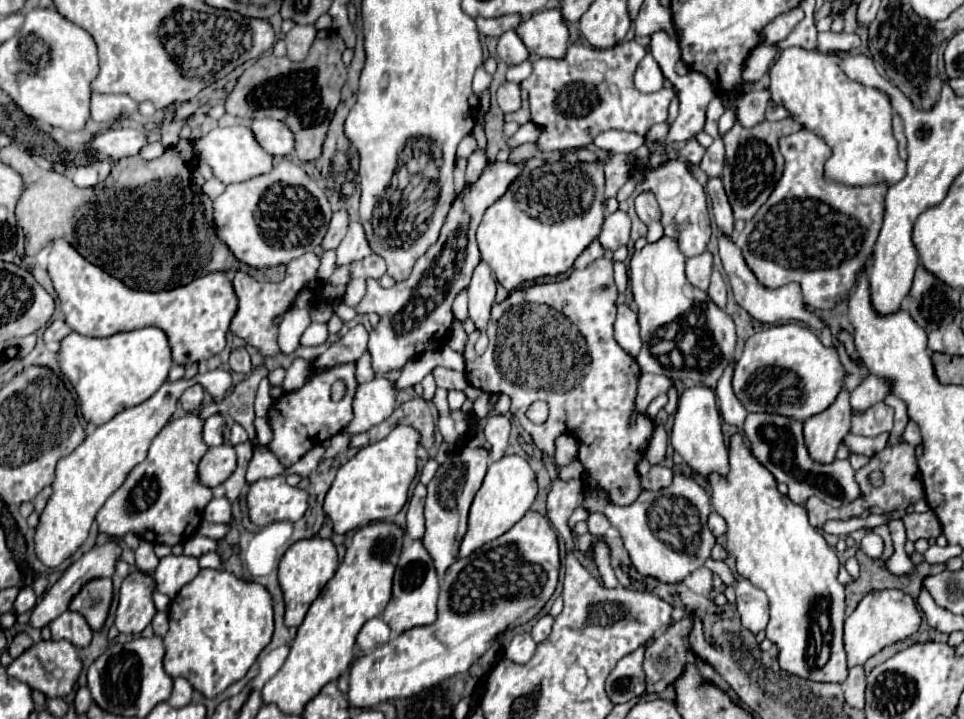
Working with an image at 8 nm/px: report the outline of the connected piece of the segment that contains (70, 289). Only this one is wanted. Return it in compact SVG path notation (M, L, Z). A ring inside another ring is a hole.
M57 238L51 246L47 270L61 302L65 322L71 326L73 332L103 338L117 332L155 326L167 334L173 364L179 366L185 366L189 362L201 362L219 354L225 348L229 322L237 312L235 290L223 272L211 272L193 280L187 286L165 292L131 290L121 280L87 262L63 238Z

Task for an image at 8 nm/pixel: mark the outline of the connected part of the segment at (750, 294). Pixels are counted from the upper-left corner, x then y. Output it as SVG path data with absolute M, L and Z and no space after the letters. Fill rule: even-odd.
M719 234L719 256L721 256L723 268L725 268L727 276L729 276L729 284L731 284L731 290L733 290L733 296L735 296L737 304L743 310L747 310L751 314L751 318L755 318L759 322L769 322L769 324L787 322L787 320L801 320L801 322L805 322L805 324L809 324L811 328L817 328L817 330L821 330L825 326L825 322L821 322L815 314L805 310L805 304L801 302L801 290L799 290L797 284L781 286L777 290L769 290L769 288L761 286L757 282L755 274L745 264L745 260L741 256L741 250L737 248L735 240L731 236L727 236L727 234Z

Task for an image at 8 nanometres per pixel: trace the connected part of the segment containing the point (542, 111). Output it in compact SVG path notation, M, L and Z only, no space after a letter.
M631 40L631 42L623 42L613 48L605 48L605 50L571 44L567 50L567 56L561 62L549 60L549 58L533 60L531 76L525 78L519 86L529 92L531 122L541 130L539 138L535 140L535 146L541 152L553 152L553 150L561 152L561 150L585 148L595 140L597 134L605 130L625 130L625 132L635 132L635 134L645 136L653 124L665 122L669 104L675 96L673 88L663 88L653 94L643 94L635 90L633 86L633 72L645 54L647 50L635 40Z

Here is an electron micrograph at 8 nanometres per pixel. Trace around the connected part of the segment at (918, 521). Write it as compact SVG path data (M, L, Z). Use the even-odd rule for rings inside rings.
M927 510L925 514L919 514L919 512L905 514L903 522L905 522L907 538L913 542L919 538L925 538L925 540L937 538L941 534L941 524L937 522L937 516L931 510Z

